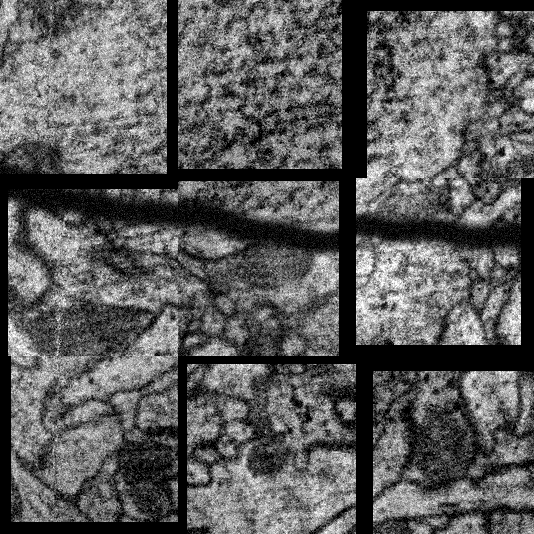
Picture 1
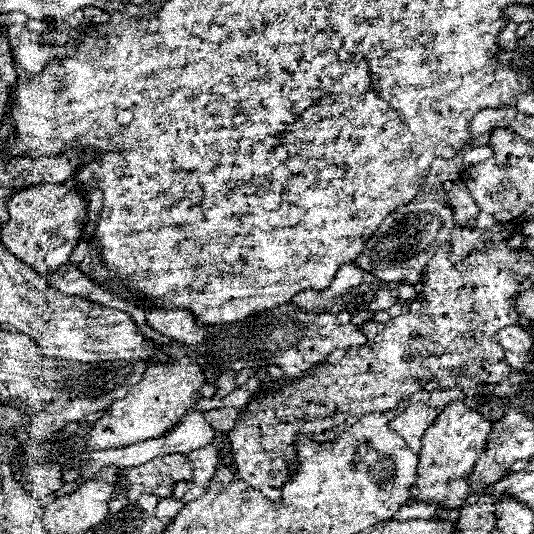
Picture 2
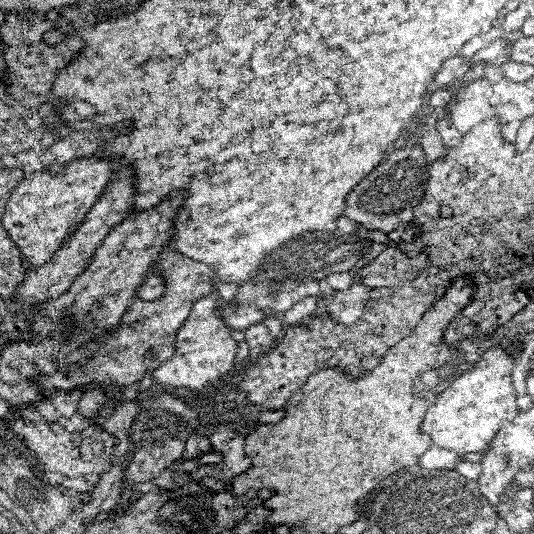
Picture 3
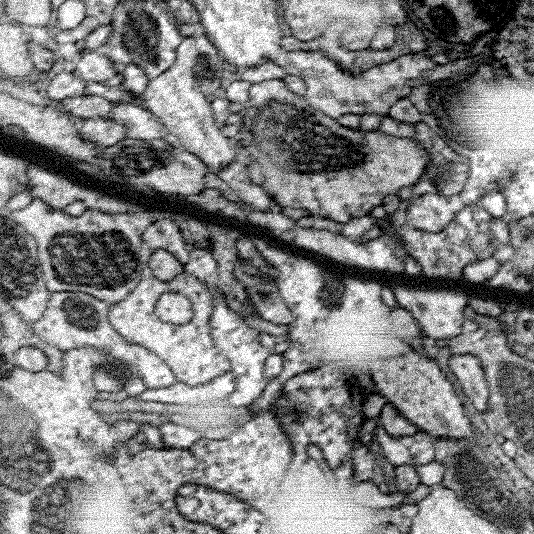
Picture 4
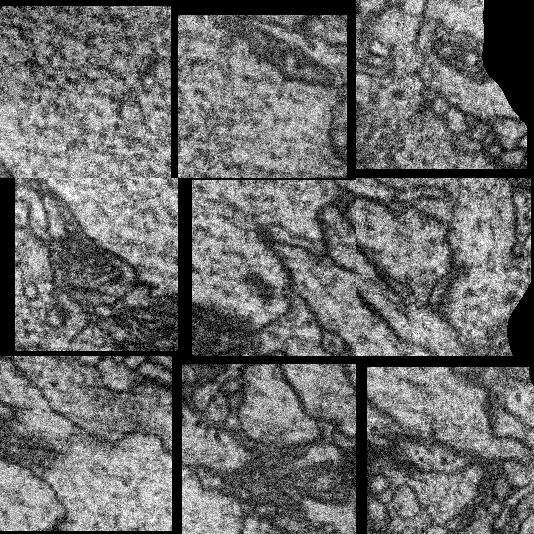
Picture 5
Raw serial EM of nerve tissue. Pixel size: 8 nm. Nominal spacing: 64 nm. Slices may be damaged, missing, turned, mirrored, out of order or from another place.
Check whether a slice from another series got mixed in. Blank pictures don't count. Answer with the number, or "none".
4

